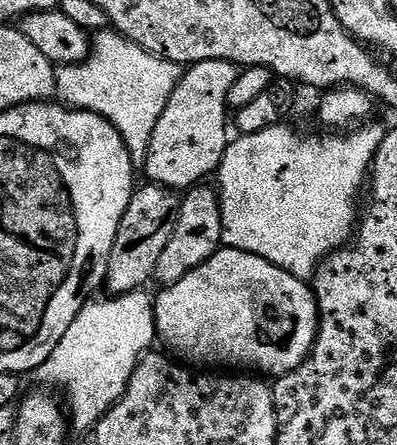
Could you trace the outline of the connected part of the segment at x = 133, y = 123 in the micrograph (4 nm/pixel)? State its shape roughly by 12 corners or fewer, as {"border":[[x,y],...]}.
{"border":[[112,28],[56,67],[56,97],[95,112],[144,163],[183,68]]}

